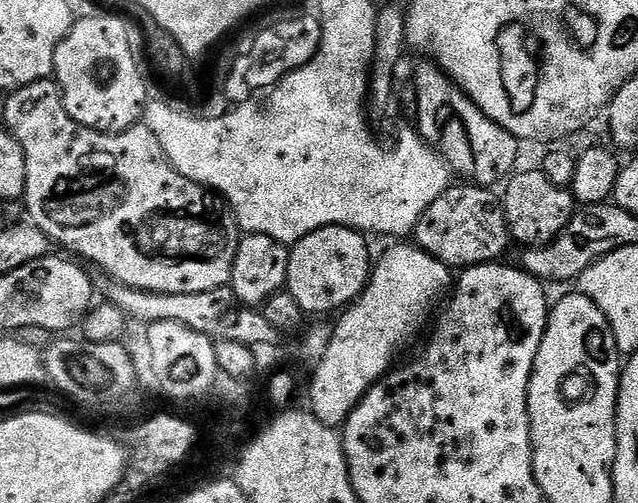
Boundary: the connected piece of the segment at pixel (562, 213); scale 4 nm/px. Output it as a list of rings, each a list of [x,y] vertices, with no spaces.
[[[534,167],[517,173],[515,172],[505,182],[506,194],[501,194],[500,197],[508,231],[511,238],[517,244],[519,241],[522,247],[547,245],[549,241],[560,236],[564,227],[568,227],[568,223],[574,218],[576,212],[574,194],[567,186],[552,183],[552,179],[548,179],[548,175],[544,175],[541,168]]]

